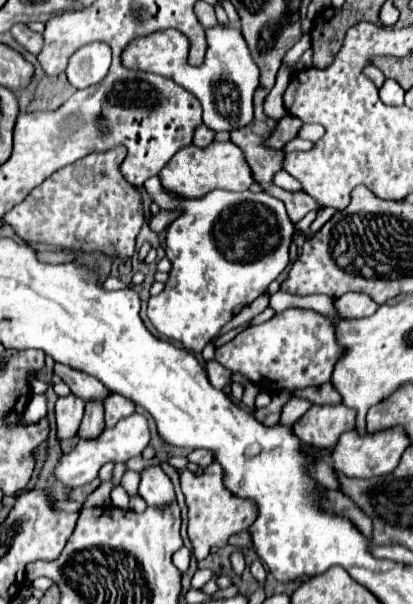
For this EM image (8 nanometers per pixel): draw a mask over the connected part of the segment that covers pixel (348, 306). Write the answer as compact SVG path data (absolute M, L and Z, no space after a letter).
M349 292L335 300L335 306L339 314L345 314L349 318L361 318L371 316L377 310L377 304L363 292Z

